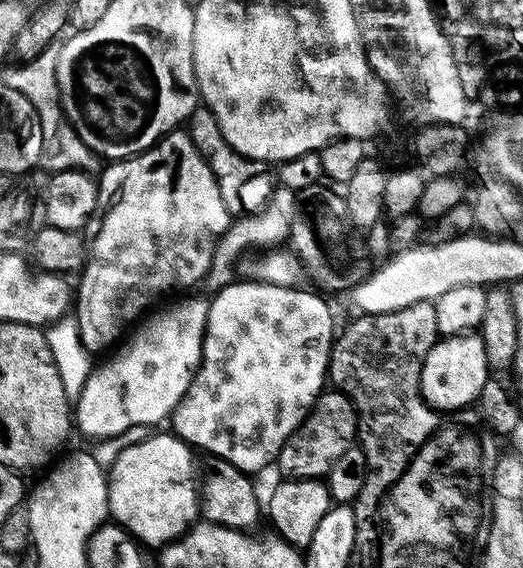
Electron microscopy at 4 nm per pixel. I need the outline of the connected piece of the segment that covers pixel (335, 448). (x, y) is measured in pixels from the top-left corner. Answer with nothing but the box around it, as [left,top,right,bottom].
[275,385,361,479]

